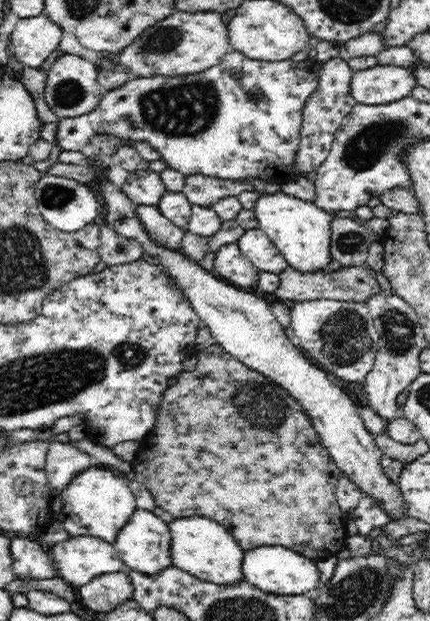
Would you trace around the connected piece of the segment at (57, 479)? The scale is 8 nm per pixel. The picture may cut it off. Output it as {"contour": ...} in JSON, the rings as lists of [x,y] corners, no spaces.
{"contour":[[[64,438],[50,442],[45,465],[50,487],[62,493],[74,477],[90,467],[90,457]]]}

